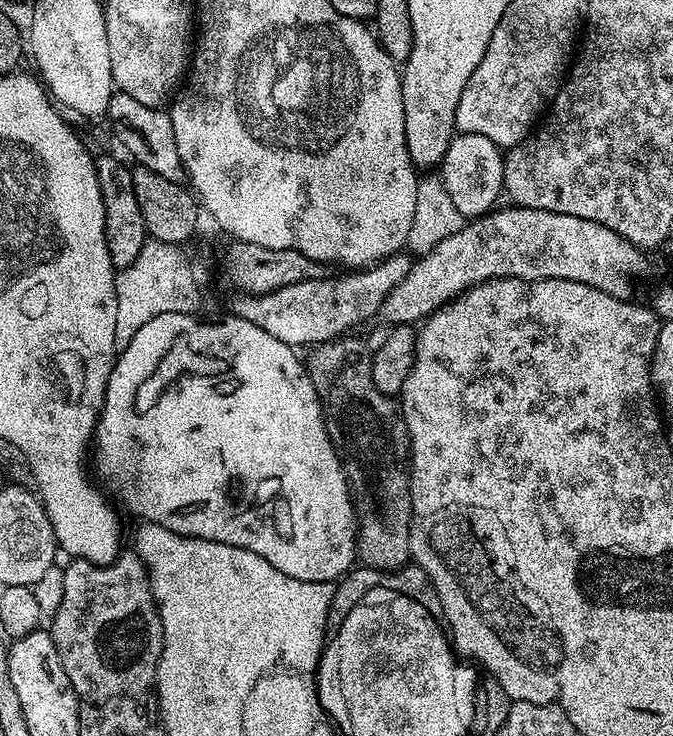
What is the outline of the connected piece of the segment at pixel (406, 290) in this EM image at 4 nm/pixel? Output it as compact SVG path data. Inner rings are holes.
M500 206L491 212L485 212L483 216L469 219L462 226L462 230L458 230L458 234L450 234L450 238L442 238L442 242L434 246L434 250L423 253L413 263L406 278L402 278L402 282L398 282L394 290L390 290L390 294L380 307L379 319L384 319L385 325L388 326L393 324L416 326L468 288L487 280L502 278L582 282L619 300L629 299L633 295L632 279L642 275L648 268L649 253L645 249L637 248L635 244L598 222L590 222L586 218L574 218L574 214L558 214L550 210L534 210L519 206L507 207Z

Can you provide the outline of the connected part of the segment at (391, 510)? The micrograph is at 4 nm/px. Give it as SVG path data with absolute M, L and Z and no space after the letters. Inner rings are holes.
M337 338L315 345L306 356L306 367L320 399L328 436L342 457L344 475L355 497L359 563L394 572L409 563L412 555L408 427L401 405L374 384L370 348L360 340L348 339Z

